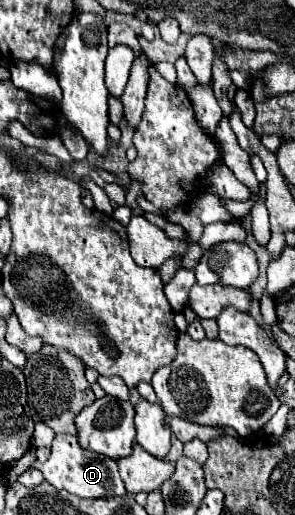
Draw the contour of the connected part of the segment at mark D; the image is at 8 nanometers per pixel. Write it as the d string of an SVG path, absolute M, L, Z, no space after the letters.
M59 434L53 440L51 456L45 464L39 466L45 480L51 482L57 490L67 490L79 498L103 498L103 496L125 496L125 486L117 472L117 462L113 458L105 458L103 454L95 454L87 448L79 446L77 436Z

